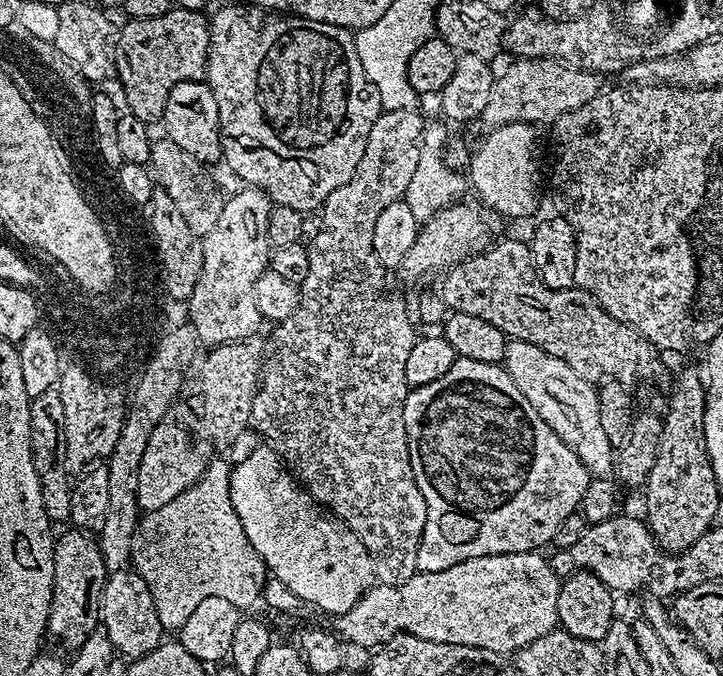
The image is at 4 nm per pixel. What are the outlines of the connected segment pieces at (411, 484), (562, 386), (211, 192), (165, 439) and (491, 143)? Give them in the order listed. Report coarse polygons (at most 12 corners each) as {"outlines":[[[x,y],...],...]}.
{"outlines":[[[381,111],[326,198],[252,424],[398,587],[426,502],[374,226],[425,120]],[[509,339],[504,360],[538,418],[604,478],[614,450],[597,389],[562,358]],[[153,139],[148,164],[195,236],[226,199],[199,160]],[[179,423],[140,454],[136,507],[162,510],[201,479],[204,462]],[[497,124],[467,179],[488,208],[520,220],[540,204],[536,132]]]}

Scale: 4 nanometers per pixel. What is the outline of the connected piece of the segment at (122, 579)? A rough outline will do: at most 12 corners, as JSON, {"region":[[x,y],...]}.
{"region":[[134,570],[111,573],[101,625],[128,660],[162,642],[149,587]]}

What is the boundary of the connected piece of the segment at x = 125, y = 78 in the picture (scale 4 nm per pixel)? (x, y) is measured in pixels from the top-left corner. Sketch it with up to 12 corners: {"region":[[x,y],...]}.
{"region":[[169,7],[114,36],[114,76],[145,122],[203,81],[209,17]]}

